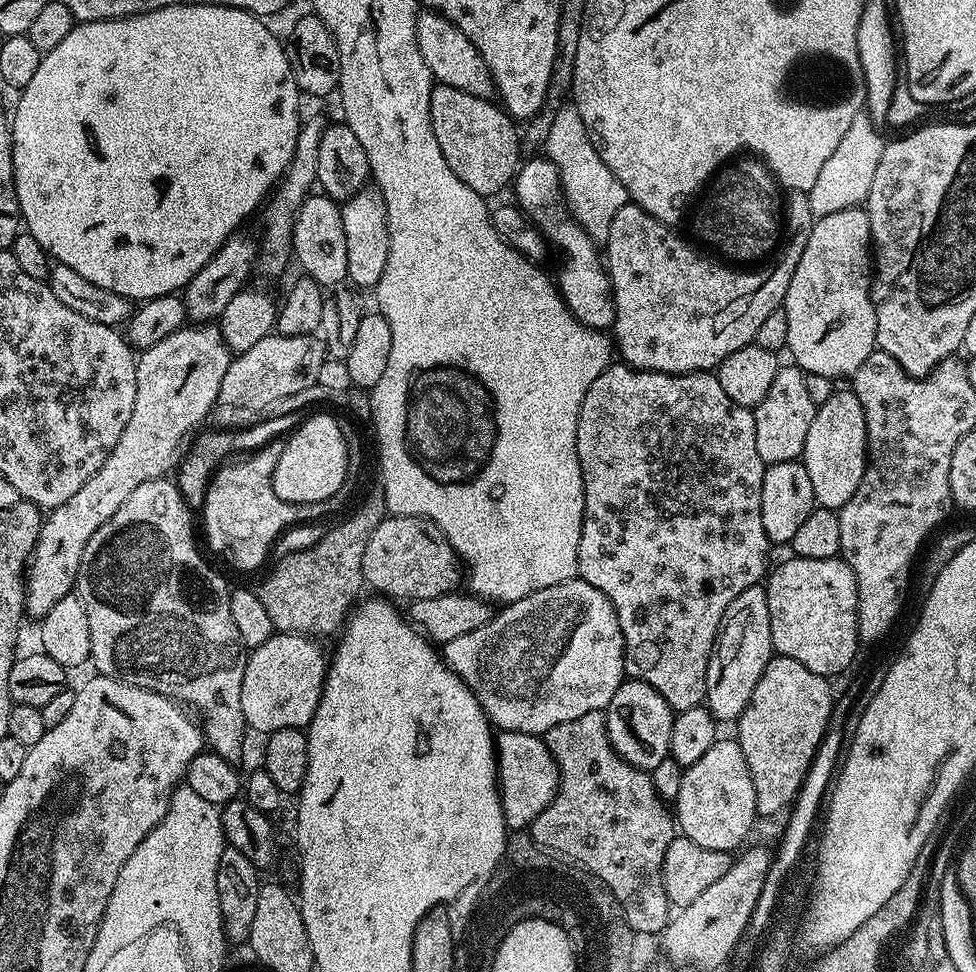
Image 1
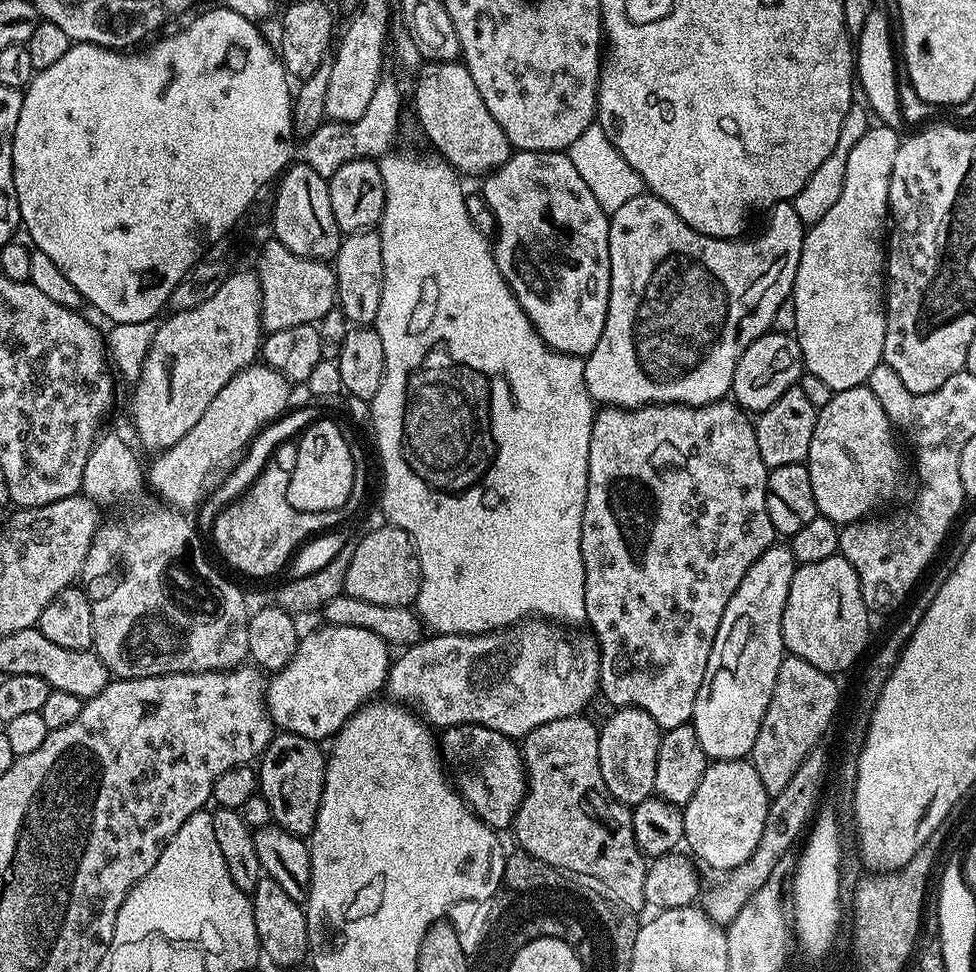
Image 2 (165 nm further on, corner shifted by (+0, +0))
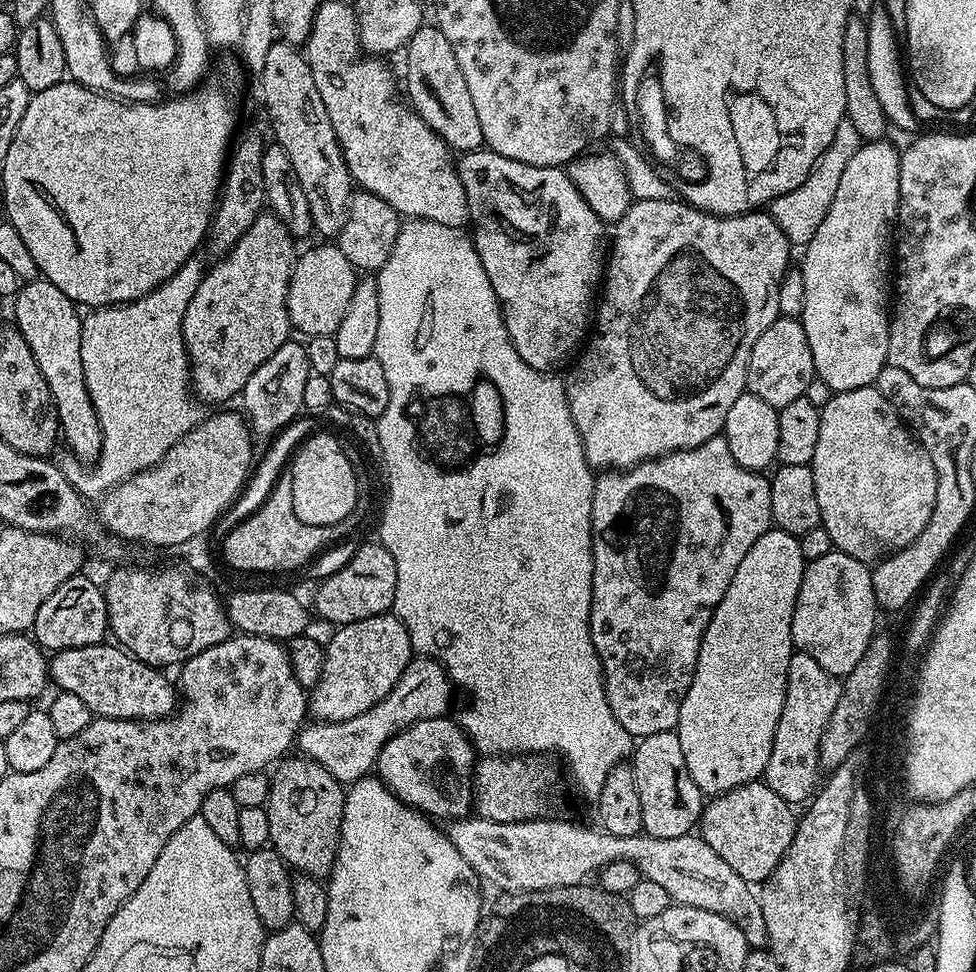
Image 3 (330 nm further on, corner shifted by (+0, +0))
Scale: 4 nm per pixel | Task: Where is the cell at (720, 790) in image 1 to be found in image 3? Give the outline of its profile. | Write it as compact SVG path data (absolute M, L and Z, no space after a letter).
M751 780L721 796L711 797L700 813L698 832L718 858L724 859L744 880L756 886L774 870L794 838L798 816L792 812L795 812L793 805L778 798L768 784Z

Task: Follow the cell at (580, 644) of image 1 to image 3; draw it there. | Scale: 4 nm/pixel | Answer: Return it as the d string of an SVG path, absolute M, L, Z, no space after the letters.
M423 654L417 655L406 666L402 678L398 678L390 694L386 694L386 698L382 698L378 706L370 706L366 714L358 714L358 718L350 718L346 722L312 722L301 728L298 737L299 751L314 762L326 766L326 770L330 770L330 774L341 785L351 786L375 769L382 746L386 746L386 742L394 734L419 720L447 717L452 692L454 693L454 685L444 667Z

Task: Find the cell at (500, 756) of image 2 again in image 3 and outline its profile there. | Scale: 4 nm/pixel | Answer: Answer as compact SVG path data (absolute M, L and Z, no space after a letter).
M439 716L419 720L394 734L382 746L375 771L384 785L404 803L429 817L464 818L473 811L471 791L460 792L471 781L478 753L455 719Z

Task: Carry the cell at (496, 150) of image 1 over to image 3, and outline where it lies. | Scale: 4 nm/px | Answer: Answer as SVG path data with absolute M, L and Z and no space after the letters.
M425 22L418 31L408 39L408 96L411 107L457 153L475 152L485 147L482 138L482 126L478 123L478 113L474 111L474 101L470 98L470 89L466 86L466 78L462 78L462 70L458 66L458 58L454 58L454 50L450 42L446 42L446 34L436 27L435 23Z

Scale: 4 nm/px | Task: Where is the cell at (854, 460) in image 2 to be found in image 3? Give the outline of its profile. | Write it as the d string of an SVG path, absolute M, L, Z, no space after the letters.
M875 386L837 392L832 395L830 402L826 402L826 406L820 409L818 446L814 449L814 458L810 467L814 474L814 491L818 497L820 527L826 530L826 534L830 534L832 547L835 551L845 552L865 562L879 562L884 557L892 555L893 552L910 546L910 542L914 542L914 538L918 538L918 534L922 534L926 530L926 526L934 514L934 506L938 498L938 486L940 485L934 462L930 458L928 449L916 439L908 425L900 419L900 414L896 408L890 406L890 402L886 402L886 398L882 398L882 394Z

